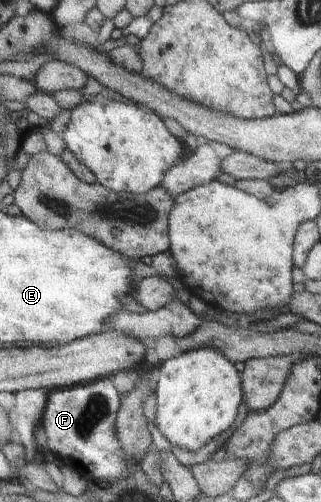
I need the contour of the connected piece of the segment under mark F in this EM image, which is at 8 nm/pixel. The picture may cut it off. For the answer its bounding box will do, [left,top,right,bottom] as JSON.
[39,377,141,482]

